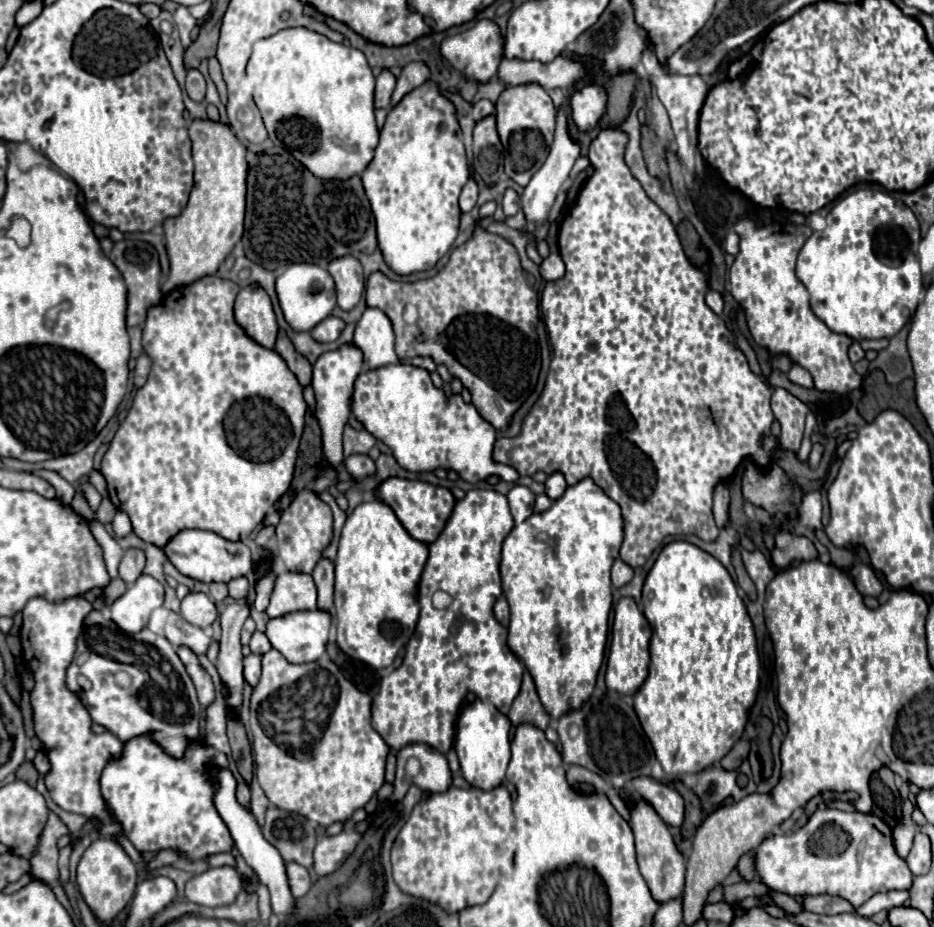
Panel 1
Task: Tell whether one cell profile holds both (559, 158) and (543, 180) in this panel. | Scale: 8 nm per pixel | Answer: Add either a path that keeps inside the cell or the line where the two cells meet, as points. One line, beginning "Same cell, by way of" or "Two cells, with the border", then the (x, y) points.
Same cell, by way of (549, 167)

